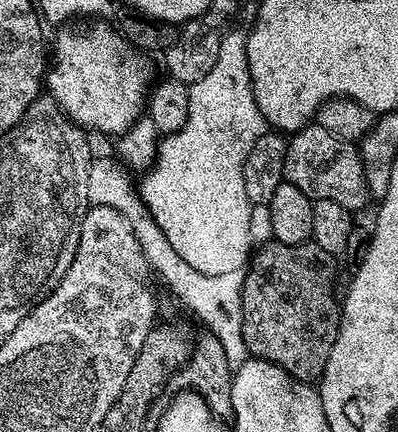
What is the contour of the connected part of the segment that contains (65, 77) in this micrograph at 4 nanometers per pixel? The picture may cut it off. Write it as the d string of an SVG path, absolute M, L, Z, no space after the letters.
M94 26L91 30L66 30L52 46L52 65L46 71L45 89L54 97L58 107L77 126L87 131L99 130L102 134L117 136L143 117L148 106L148 95L152 89L150 82L150 62L145 53L134 49L117 29Z

